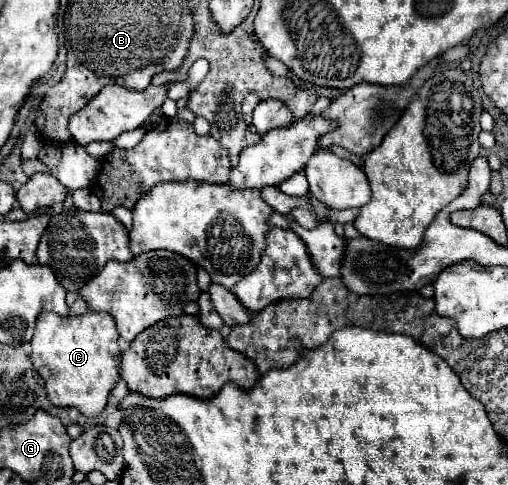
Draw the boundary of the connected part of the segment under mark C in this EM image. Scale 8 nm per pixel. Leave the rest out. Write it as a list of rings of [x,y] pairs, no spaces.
[[[43,312],[37,318],[31,338],[33,366],[45,380],[47,398],[53,406],[75,406],[83,416],[99,416],[107,404],[107,396],[119,378],[119,332],[115,320],[107,312],[85,312],[81,316],[59,316]]]

